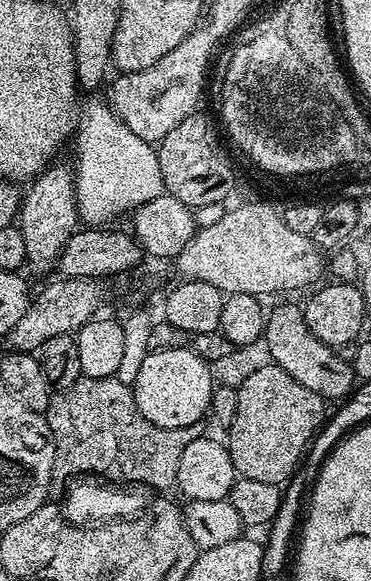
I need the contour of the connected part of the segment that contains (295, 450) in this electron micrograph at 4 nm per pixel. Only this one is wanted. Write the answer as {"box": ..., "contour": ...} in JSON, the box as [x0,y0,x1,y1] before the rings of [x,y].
{"box":[226,366,326,485],"contour":[[[267,366],[238,383],[234,421],[226,427],[226,446],[239,478],[284,485],[295,471],[297,474],[317,431],[326,422],[326,400],[306,385],[298,385],[281,367]]]}

